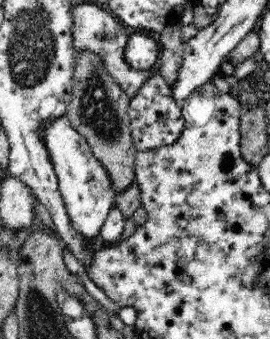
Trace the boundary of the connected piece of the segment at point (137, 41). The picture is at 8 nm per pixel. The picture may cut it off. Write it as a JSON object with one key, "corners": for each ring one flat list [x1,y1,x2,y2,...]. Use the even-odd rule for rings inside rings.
{"corners":[[132,33,126,42,124,63,136,70,152,70,159,62,160,53,151,35]]}

